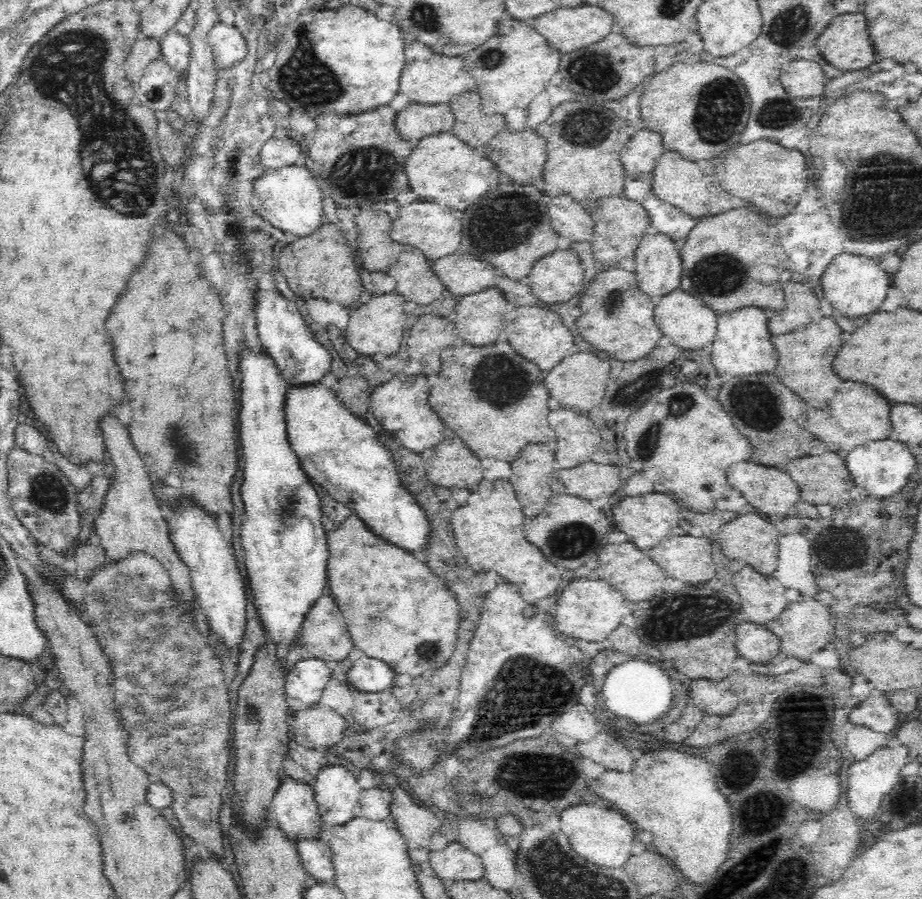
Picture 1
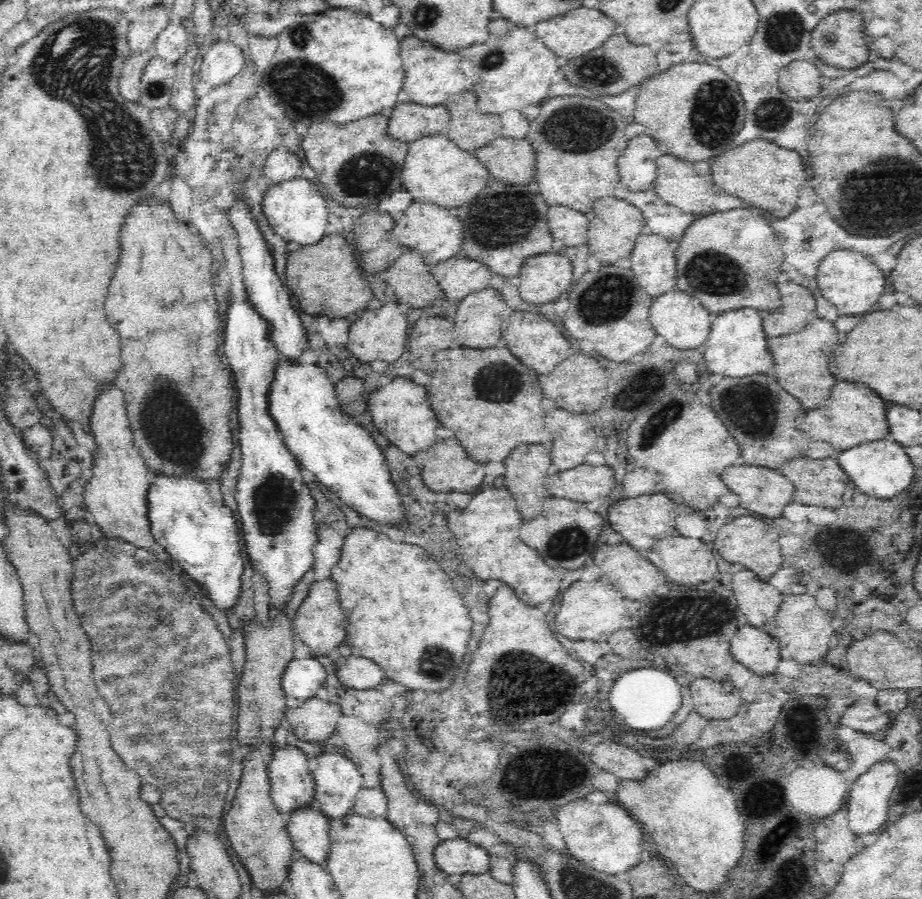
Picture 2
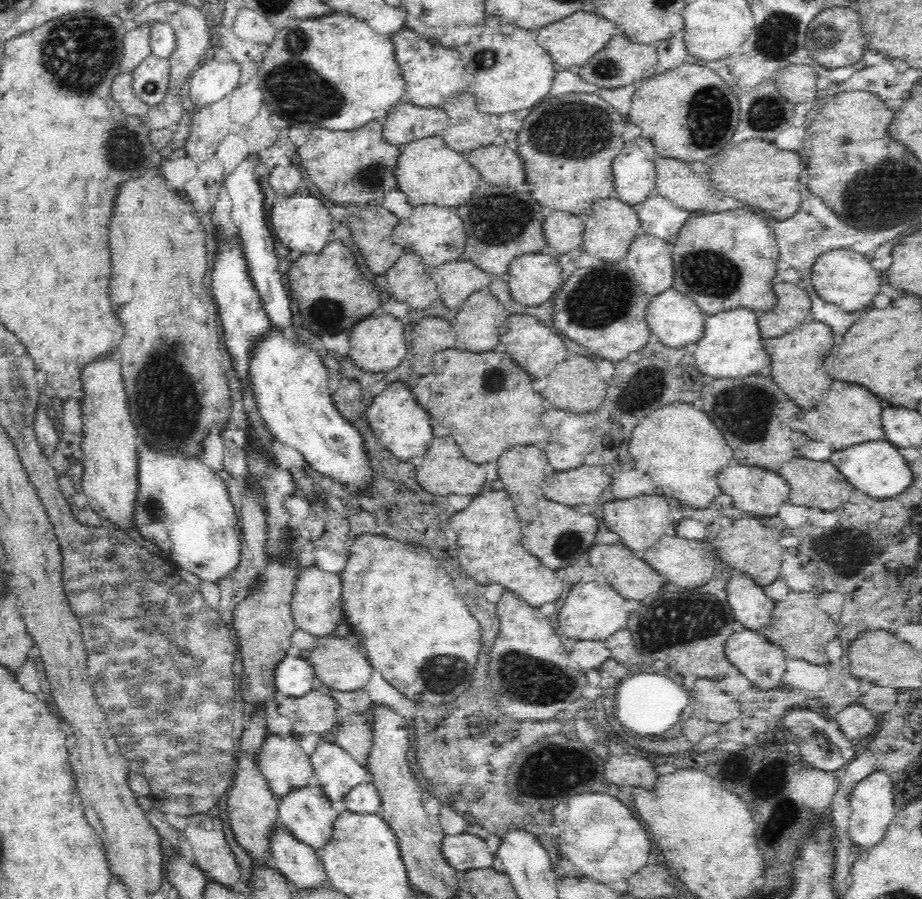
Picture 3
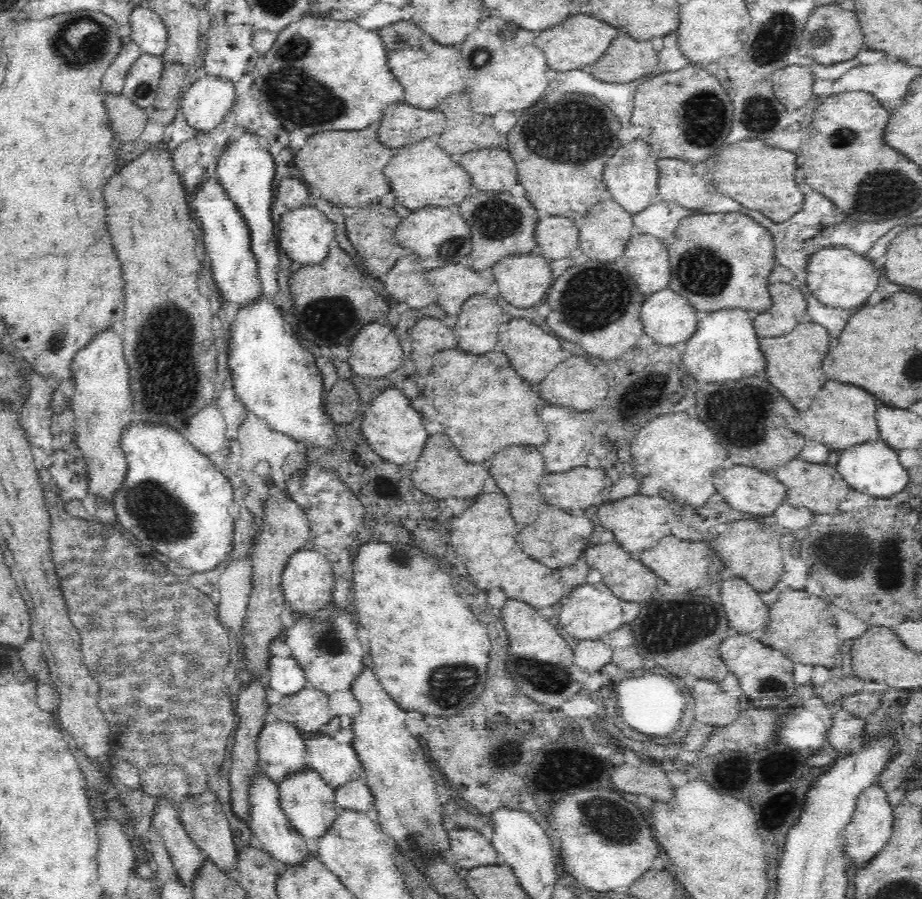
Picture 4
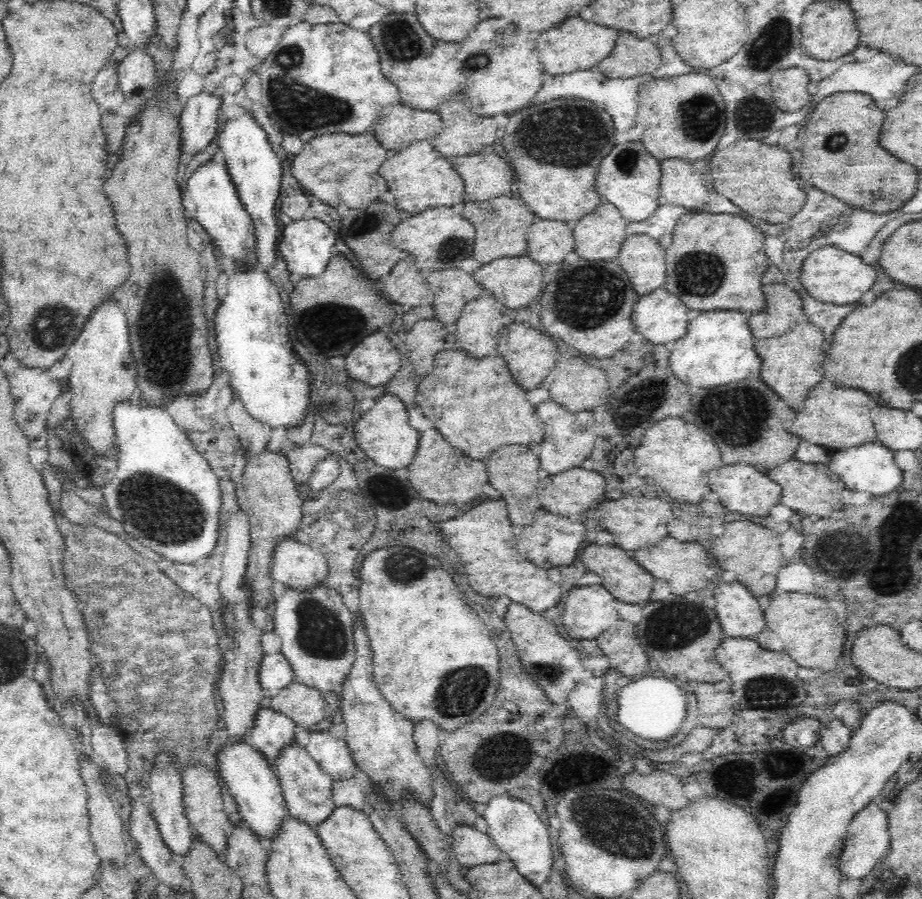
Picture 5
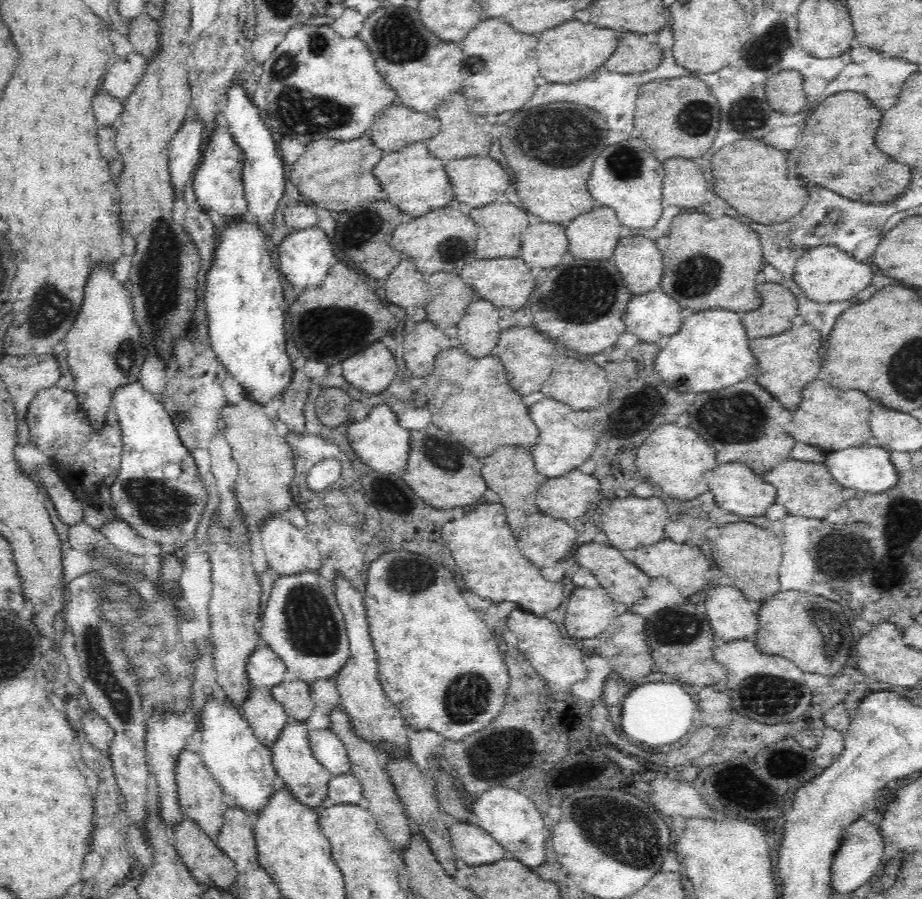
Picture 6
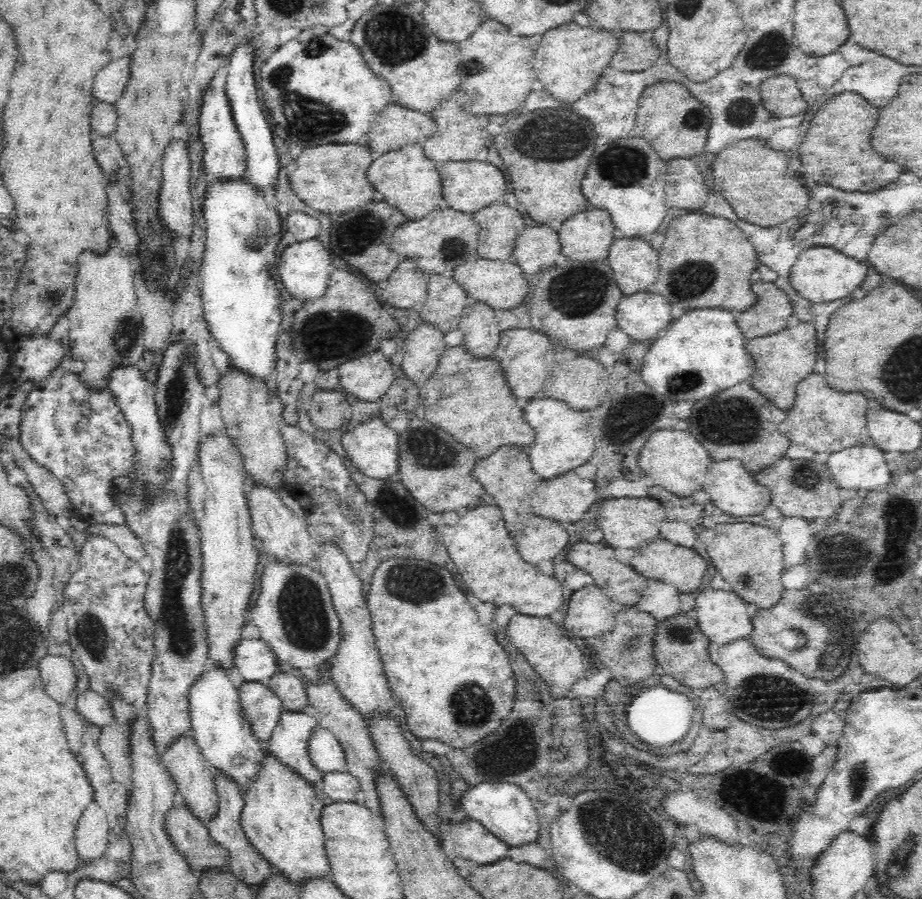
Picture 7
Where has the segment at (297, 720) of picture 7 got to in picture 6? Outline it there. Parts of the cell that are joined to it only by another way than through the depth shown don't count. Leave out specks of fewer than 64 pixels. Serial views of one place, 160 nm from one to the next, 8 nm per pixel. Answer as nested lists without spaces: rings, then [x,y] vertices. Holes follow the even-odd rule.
[[[289,718],[286,728],[282,730],[282,734],[270,749],[279,782],[290,791],[295,801],[320,814],[327,806],[325,801],[328,799],[329,783],[333,775],[326,771],[314,757],[307,732],[304,721]]]

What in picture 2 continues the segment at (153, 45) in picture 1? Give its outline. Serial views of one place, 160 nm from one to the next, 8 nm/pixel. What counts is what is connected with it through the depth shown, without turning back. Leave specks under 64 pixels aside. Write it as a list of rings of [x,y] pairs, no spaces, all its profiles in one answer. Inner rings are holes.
[[[148,49],[132,53],[124,60],[119,80],[119,90],[124,98],[134,102],[139,100],[143,70],[154,55],[153,49]]]

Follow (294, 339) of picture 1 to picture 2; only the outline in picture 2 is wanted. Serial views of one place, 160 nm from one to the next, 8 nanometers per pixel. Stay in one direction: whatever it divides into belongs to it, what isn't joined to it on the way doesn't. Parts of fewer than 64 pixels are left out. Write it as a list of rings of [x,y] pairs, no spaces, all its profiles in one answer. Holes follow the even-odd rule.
[[[234,202],[233,208],[230,210],[230,220],[236,229],[239,240],[239,253],[243,264],[243,282],[248,302],[254,307],[259,318],[267,324],[271,342],[274,343],[279,354],[288,362],[302,363],[302,356],[310,351],[306,328],[300,320],[299,311],[294,310],[294,306],[292,306],[289,290],[282,285],[282,280],[276,275],[274,261],[265,245],[263,235],[259,233],[249,215],[249,208],[243,202]]]

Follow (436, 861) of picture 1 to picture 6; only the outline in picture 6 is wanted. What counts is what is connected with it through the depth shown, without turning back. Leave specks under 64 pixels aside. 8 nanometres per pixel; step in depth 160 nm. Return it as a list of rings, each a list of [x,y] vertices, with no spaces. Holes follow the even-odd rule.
[[[457,821],[449,827],[449,834],[456,858],[470,866],[504,859],[504,848],[479,825]]]

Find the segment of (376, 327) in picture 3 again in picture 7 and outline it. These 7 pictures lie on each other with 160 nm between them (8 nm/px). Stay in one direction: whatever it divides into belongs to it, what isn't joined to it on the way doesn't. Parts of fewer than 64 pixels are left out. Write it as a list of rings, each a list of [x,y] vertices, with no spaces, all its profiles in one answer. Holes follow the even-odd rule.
[[[380,350],[362,354],[339,367],[340,385],[361,401],[375,401],[386,394],[395,379],[390,359]]]

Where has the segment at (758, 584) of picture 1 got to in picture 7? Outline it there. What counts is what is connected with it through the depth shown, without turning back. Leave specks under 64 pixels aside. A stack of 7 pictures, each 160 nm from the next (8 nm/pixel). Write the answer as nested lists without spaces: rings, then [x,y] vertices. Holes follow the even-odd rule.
[[[704,586],[698,591],[693,612],[710,642],[725,645],[747,639],[753,633],[753,616],[746,611],[747,604],[736,591]]]

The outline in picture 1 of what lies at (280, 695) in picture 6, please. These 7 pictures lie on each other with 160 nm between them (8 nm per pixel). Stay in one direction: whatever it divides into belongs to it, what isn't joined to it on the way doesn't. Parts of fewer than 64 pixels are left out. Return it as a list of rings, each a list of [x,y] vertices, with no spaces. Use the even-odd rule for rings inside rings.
[[[320,703],[294,711],[290,723],[290,733],[296,742],[312,749],[337,745],[347,731],[345,717]]]

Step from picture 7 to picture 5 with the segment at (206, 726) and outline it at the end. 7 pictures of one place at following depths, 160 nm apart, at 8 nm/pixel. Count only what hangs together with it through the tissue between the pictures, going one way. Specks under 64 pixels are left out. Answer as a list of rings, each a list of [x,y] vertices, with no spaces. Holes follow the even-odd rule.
[[[247,742],[220,746],[217,759],[218,771],[238,804],[242,823],[246,824],[265,845],[276,841],[290,814],[285,805],[279,778],[274,777],[274,773],[272,773],[272,766]]]

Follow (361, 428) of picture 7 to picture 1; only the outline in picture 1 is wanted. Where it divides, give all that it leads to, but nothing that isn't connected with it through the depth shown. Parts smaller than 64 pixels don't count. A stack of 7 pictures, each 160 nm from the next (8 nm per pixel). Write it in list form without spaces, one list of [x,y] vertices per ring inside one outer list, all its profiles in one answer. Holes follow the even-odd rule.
[[[402,372],[377,386],[369,396],[370,410],[378,418],[384,430],[393,434],[400,444],[417,453],[423,452],[426,448],[434,450],[445,439],[444,422],[428,402],[430,386],[428,376],[424,372],[411,376]]]

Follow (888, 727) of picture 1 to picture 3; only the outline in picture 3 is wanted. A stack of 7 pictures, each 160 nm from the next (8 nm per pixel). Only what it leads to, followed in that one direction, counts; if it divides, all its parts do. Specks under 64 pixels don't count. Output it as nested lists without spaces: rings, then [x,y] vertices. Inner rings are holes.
[[[856,702],[848,706],[846,710],[842,710],[837,716],[835,720],[840,730],[853,742],[874,734],[880,720],[880,717],[876,719],[876,716],[868,708],[864,708],[864,705],[856,704]]]

